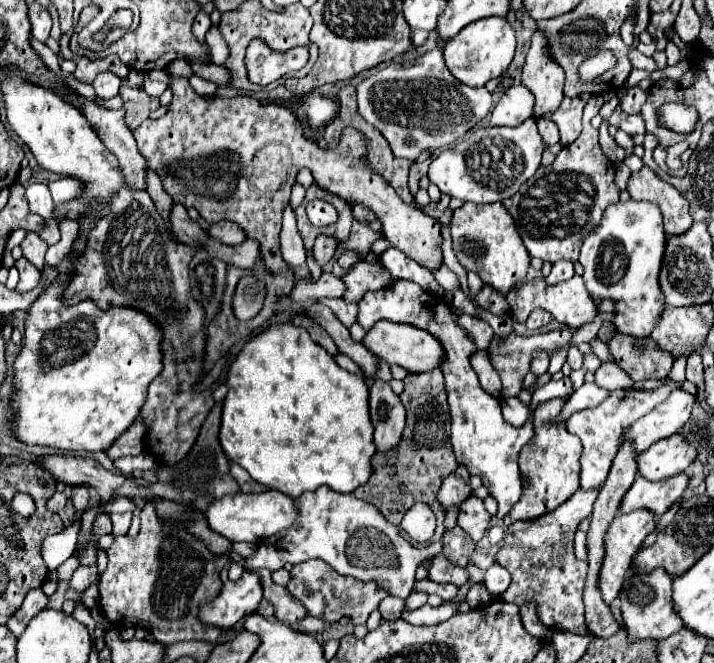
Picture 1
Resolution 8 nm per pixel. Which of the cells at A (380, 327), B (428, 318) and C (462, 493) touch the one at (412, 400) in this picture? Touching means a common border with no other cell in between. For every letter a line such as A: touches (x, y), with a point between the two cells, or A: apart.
A: touches (422, 372)
B: touches (449, 415)
C: touches (439, 488)

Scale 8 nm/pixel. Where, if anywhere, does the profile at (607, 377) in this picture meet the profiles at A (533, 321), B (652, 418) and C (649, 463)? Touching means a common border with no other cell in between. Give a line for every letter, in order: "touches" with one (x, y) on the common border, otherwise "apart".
A: apart
B: apart
C: apart

